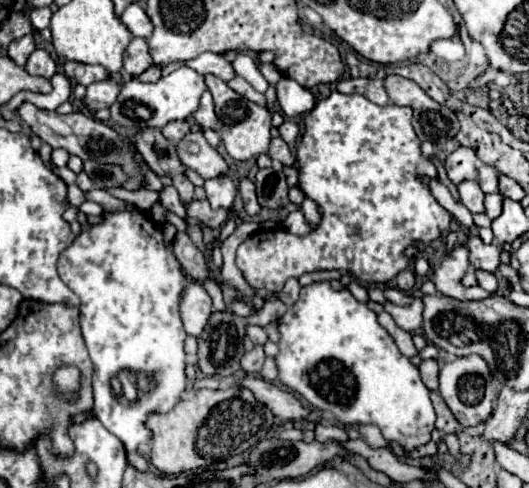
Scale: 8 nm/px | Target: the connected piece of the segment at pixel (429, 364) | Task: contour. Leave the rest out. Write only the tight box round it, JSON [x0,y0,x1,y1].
[420,359,440,389]

